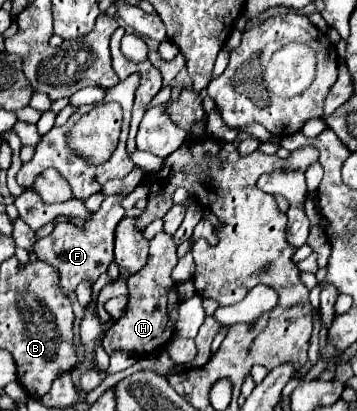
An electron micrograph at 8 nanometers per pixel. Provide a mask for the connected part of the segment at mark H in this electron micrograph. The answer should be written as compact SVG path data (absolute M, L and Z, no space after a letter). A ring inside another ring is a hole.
M159 232L149 242L149 260L147 266L141 268L135 276L127 280L129 288L129 304L123 316L115 322L113 328L107 330L103 338L103 346L107 352L111 350L127 350L137 356L149 356L157 350L161 350L173 336L177 310L179 310L179 296L177 296L177 284L171 280L171 270L177 264L177 246L173 238L167 232Z

